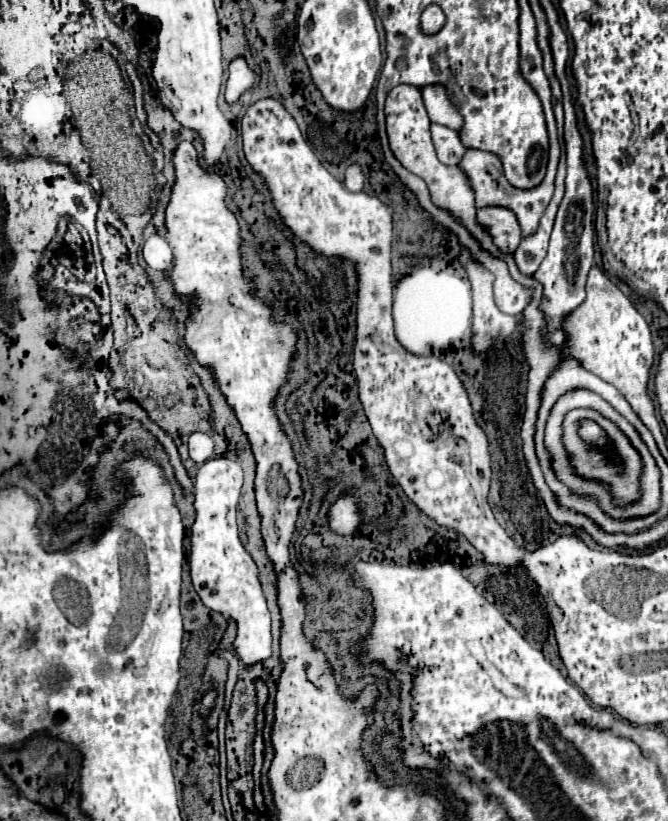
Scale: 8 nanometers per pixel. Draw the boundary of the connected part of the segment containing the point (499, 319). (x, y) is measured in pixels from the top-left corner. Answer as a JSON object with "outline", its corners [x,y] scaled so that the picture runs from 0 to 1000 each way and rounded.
{"outline":[[[690,303],[687,306],[687,320],[690,325],[696,328],[702,342],[705,342],[705,350],[708,350],[708,428],[711,430],[720,430],[726,425],[732,425],[732,420],[738,420],[735,415],[747,415],[750,410],[759,410],[762,406],[768,406],[771,401],[771,386],[762,386],[756,381],[750,381],[738,367],[738,333],[729,330],[717,318],[711,318],[705,313],[705,306],[702,303]]]}

